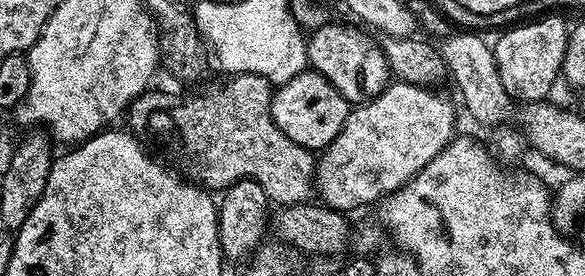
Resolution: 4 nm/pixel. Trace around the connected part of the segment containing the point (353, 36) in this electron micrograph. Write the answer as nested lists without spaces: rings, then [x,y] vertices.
[[[324,22],[307,37],[311,67],[323,74],[352,106],[373,100],[390,83],[389,68],[382,50],[377,41],[364,32],[347,28],[344,24]]]

